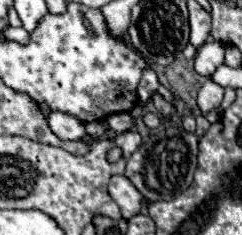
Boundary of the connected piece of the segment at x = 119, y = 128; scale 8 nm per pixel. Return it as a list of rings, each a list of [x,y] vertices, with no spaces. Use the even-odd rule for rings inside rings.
[[[117,112],[117,114],[109,114],[105,120],[107,120],[109,128],[113,128],[115,132],[125,132],[125,130],[129,130],[129,128],[131,128],[131,124],[133,124],[133,120],[131,120],[129,112]]]

